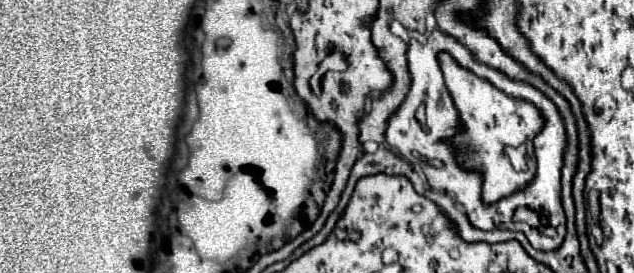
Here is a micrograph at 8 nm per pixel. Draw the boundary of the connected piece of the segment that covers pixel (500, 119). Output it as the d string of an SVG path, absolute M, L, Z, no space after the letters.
M440 53L440 65L444 71L446 87L454 99L454 105L460 113L462 121L462 133L456 135L454 143L460 149L458 161L466 169L476 169L484 175L484 187L482 187L482 199L484 203L496 203L498 199L514 193L516 189L524 187L528 183L528 173L516 173L510 161L506 159L504 147L518 147L522 143L528 143L540 129L542 129L542 117L538 109L520 99L512 99L506 93L498 91L492 83L476 77L474 73L460 67L448 53Z

